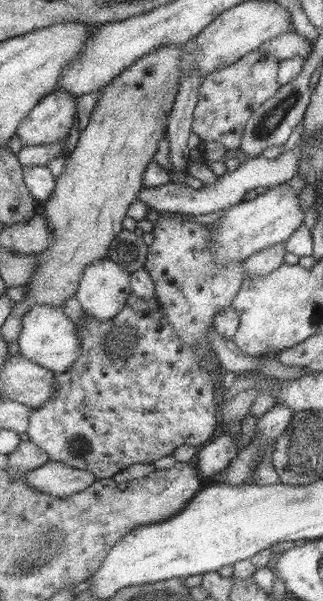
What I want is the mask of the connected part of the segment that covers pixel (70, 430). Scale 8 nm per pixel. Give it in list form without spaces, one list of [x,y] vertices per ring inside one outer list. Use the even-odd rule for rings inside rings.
[[[132,293],[128,295],[125,307],[113,319],[109,321],[97,321],[95,317],[85,315],[83,327],[77,327],[76,336],[80,339],[80,356],[73,362],[65,373],[56,373],[54,377],[54,392],[49,400],[44,401],[38,408],[34,408],[29,416],[29,427],[25,431],[35,445],[42,449],[49,457],[49,461],[55,461],[63,465],[69,465],[75,469],[84,469],[93,473],[96,479],[112,478],[122,469],[135,463],[153,464],[161,457],[172,455],[180,445],[194,445],[197,449],[211,440],[221,429],[217,424],[217,390],[219,379],[204,370],[202,361],[191,344],[186,344],[178,337],[177,332],[167,321],[165,311],[157,299],[143,299]]]

